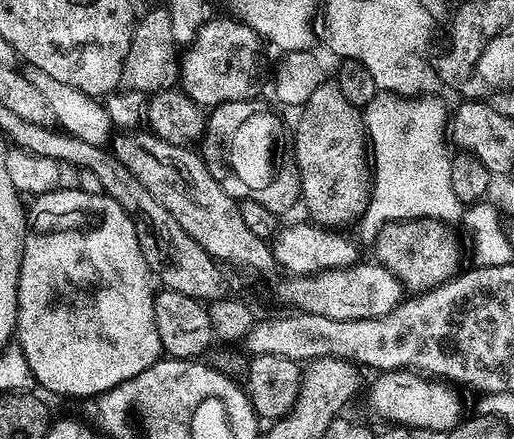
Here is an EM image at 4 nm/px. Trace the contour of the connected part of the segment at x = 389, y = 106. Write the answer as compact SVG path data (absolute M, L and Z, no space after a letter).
M378 93L364 107L364 118L366 120L366 131L369 144L372 146L372 192L370 194L370 204L365 214L360 220L362 235L367 241L373 241L378 238L378 231L385 223L392 223L399 219L440 219L443 222L454 223L455 220L461 220L464 215L464 204L452 193L452 173L450 172L450 160L452 158L451 148L448 146L448 111L438 99L434 97L411 97L408 95L399 95L395 93Z

